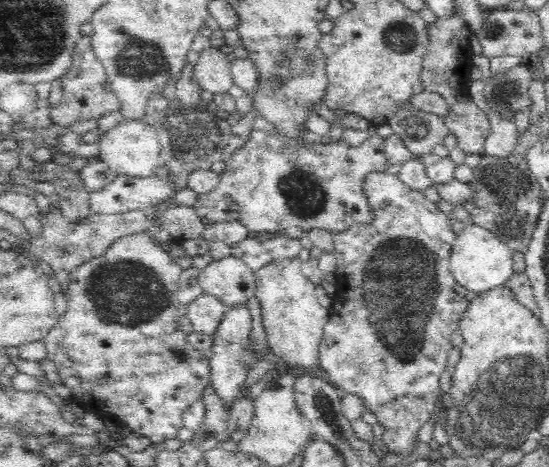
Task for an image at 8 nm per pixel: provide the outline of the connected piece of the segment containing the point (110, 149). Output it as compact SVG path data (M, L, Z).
M127 119L124 123L104 133L99 143L100 154L97 159L103 161L118 175L151 177L161 166L158 132L143 120Z

